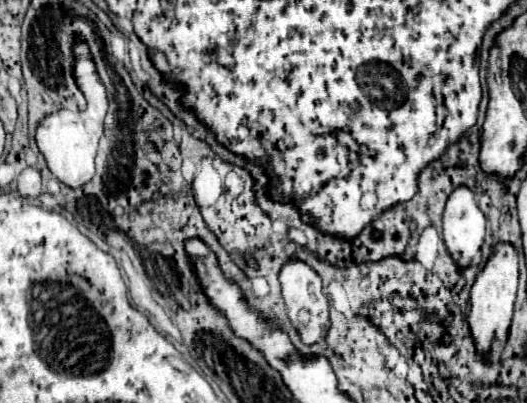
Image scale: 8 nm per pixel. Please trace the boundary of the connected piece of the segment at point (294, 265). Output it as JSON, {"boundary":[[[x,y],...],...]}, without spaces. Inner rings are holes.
{"boundary":[[[289,257],[279,273],[279,281],[283,287],[283,299],[289,311],[289,319],[293,323],[293,327],[299,331],[303,343],[313,345],[325,339],[325,333],[329,329],[329,301],[323,295],[323,283],[321,277],[301,259],[297,257]]]}

